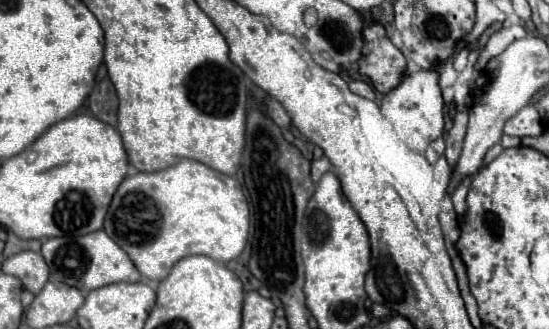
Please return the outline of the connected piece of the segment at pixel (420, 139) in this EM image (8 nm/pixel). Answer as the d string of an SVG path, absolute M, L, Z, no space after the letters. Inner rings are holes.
M435 62L431 68L424 70L415 63L409 63L403 82L393 88L381 100L381 114L391 122L397 134L403 134L407 146L415 152L425 152L425 148L443 134L445 118L443 118L443 96L439 86L439 70Z

